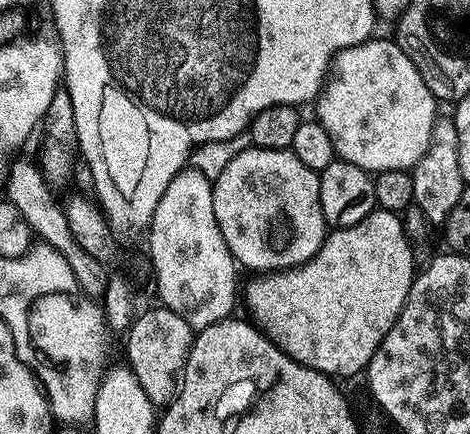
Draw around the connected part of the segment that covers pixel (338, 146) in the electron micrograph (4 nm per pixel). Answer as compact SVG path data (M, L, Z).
M397 40L361 41L335 53L316 98L316 119L328 133L335 154L377 175L393 169L413 170L428 149L436 98Z

